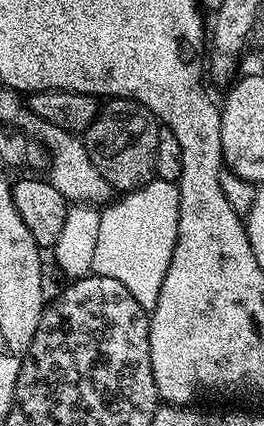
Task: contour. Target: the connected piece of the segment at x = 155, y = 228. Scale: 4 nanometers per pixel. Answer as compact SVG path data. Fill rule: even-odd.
M153 178L145 187L121 194L119 198L100 211L98 245L94 248L92 271L122 281L122 285L130 289L130 297L134 297L138 305L150 309L158 301L176 244L180 189L176 183Z

